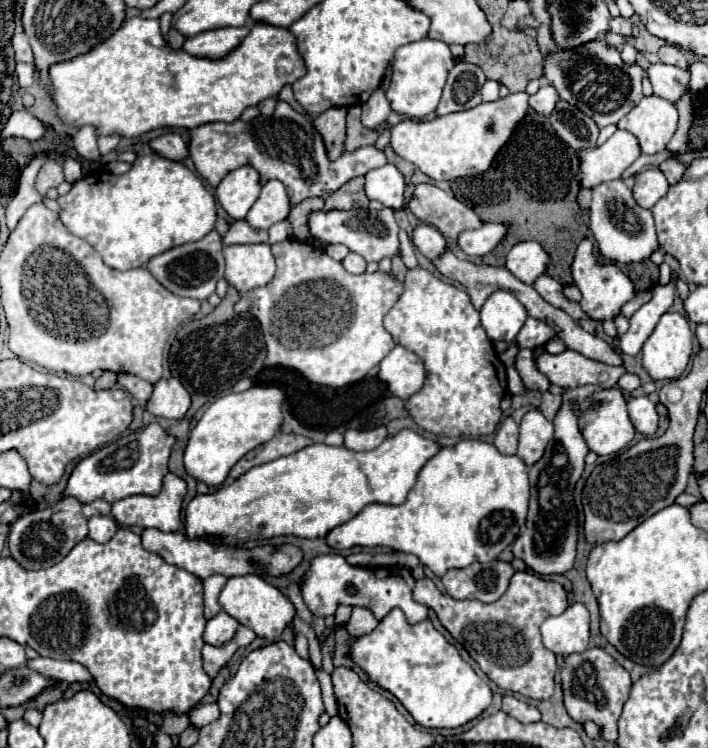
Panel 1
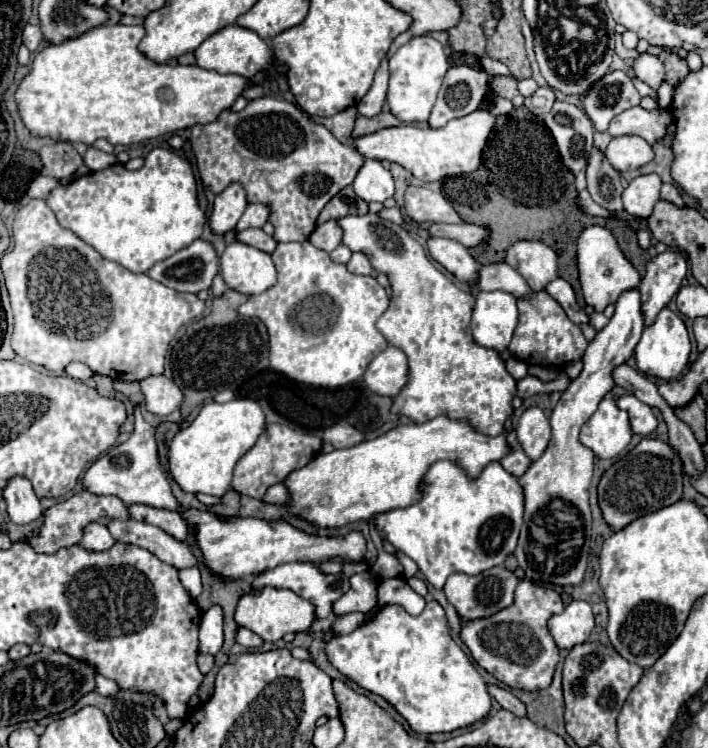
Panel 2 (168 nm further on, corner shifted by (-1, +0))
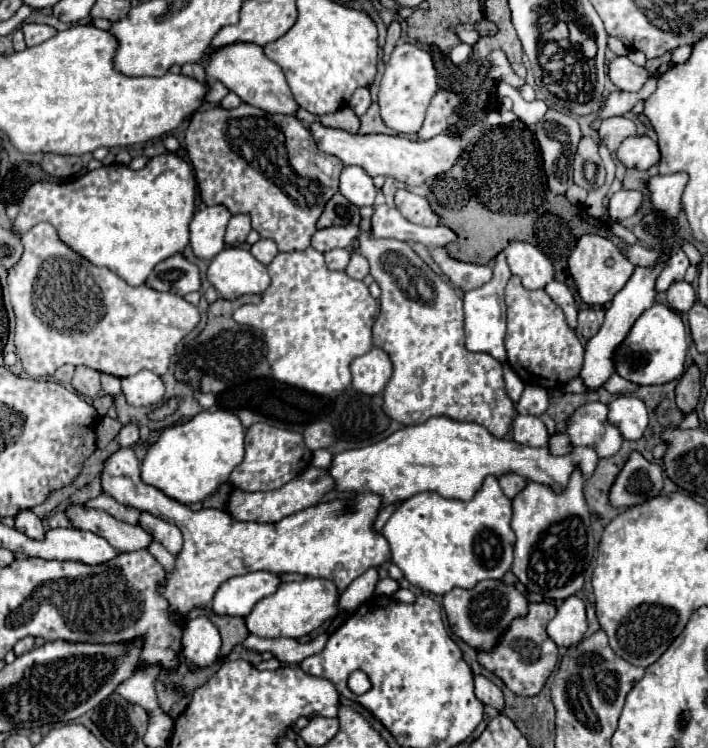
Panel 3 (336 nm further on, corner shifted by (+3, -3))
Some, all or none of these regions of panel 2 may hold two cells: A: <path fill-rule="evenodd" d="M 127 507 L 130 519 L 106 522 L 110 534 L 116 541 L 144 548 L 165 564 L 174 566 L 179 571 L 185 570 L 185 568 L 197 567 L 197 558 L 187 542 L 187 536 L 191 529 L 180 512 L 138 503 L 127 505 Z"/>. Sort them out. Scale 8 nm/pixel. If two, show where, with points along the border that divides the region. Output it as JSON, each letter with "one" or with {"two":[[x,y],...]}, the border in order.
{"A":{"two":[[130,518],[157,525],[178,540],[186,541]]}}

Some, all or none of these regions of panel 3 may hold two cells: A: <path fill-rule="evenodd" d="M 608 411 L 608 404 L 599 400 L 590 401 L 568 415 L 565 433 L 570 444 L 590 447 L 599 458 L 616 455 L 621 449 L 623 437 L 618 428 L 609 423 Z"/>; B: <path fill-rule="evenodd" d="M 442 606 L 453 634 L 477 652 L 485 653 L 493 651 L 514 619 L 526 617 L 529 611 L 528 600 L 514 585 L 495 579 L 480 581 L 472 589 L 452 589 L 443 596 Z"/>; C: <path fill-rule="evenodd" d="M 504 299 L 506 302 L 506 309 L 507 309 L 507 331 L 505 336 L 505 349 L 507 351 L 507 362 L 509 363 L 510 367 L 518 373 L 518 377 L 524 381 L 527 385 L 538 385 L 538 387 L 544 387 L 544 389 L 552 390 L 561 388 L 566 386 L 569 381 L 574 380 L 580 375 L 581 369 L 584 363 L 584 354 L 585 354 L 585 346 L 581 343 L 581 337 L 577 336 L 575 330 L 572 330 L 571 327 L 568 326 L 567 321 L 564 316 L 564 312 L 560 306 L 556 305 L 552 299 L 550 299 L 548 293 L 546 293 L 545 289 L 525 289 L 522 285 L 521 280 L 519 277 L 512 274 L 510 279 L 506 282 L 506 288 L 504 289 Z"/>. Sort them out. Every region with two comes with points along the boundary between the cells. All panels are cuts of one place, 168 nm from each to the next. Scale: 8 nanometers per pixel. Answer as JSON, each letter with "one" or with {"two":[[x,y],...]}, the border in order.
{"A":"one","B":"one","C":"one"}

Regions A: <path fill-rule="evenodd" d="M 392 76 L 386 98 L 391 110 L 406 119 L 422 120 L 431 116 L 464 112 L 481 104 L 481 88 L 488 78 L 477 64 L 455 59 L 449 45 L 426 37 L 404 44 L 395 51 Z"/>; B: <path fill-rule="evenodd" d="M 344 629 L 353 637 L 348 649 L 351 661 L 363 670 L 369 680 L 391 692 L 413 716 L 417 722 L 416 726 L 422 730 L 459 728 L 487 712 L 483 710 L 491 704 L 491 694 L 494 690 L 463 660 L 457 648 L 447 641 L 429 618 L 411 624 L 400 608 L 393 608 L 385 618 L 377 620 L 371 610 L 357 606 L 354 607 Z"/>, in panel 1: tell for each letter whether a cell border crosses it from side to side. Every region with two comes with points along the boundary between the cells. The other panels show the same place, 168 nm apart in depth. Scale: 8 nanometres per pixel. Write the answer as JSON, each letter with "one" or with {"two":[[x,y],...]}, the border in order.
{"A":{"two":[[457,60],[445,78],[439,101],[433,112],[434,115]]},"B":{"two":[[380,620],[370,632],[353,639]]}}

